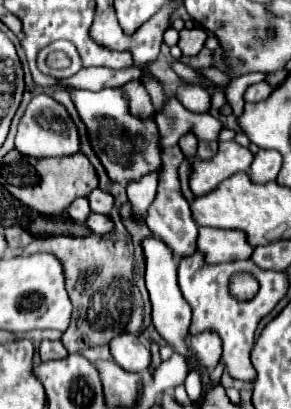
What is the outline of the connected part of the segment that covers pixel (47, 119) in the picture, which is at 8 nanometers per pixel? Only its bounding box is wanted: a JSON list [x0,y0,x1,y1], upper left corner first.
[16,94,80,158]

